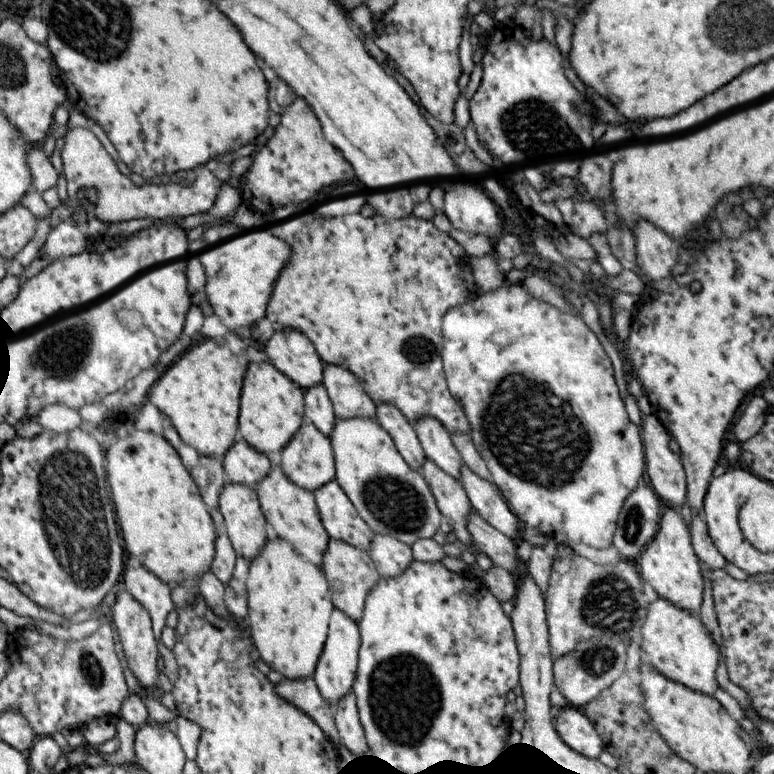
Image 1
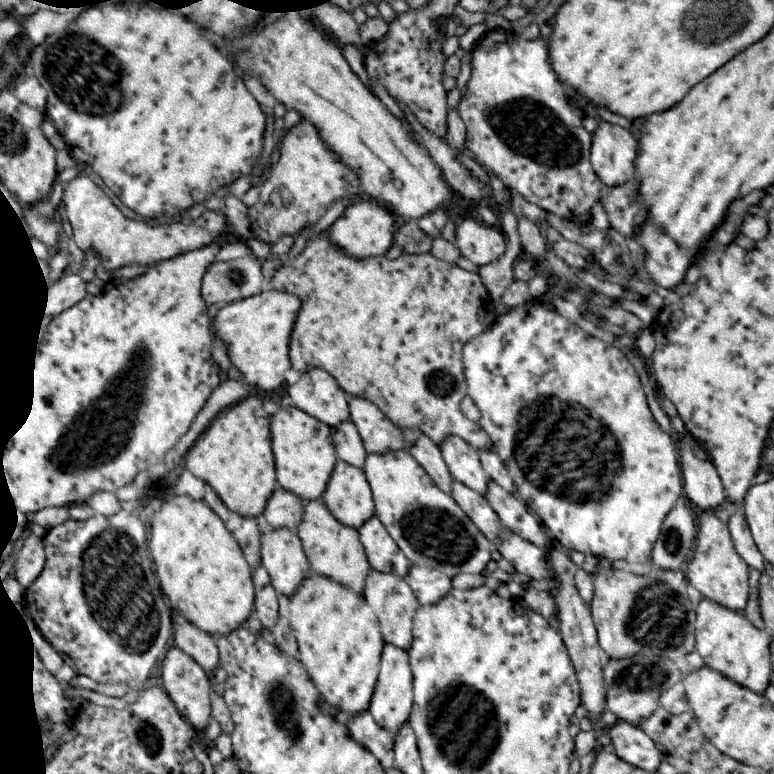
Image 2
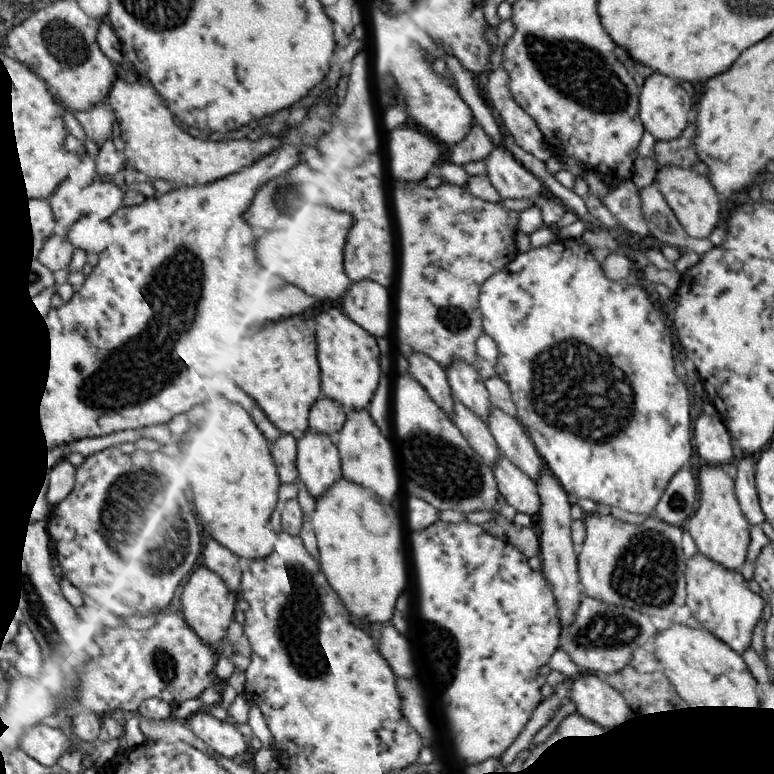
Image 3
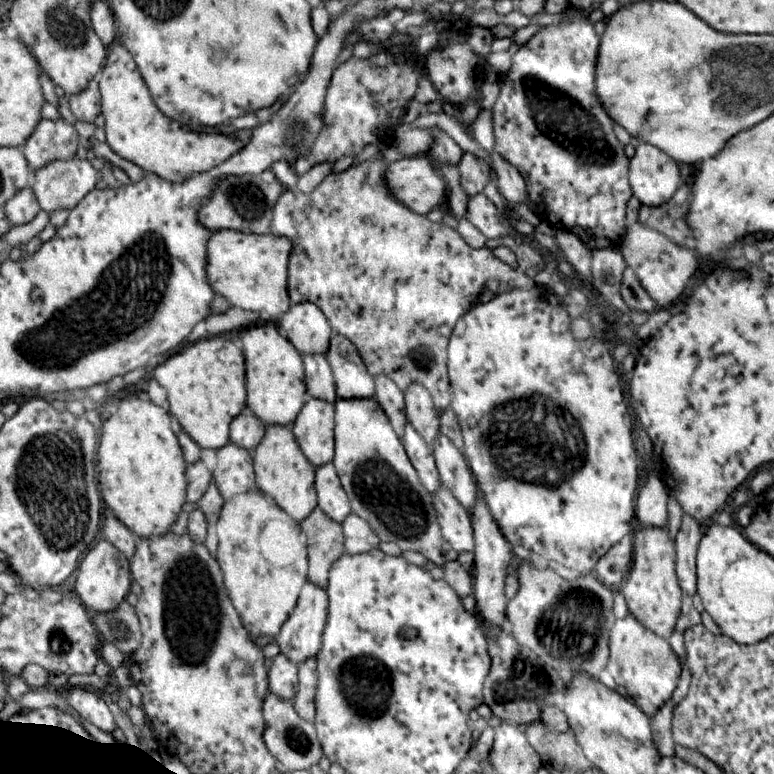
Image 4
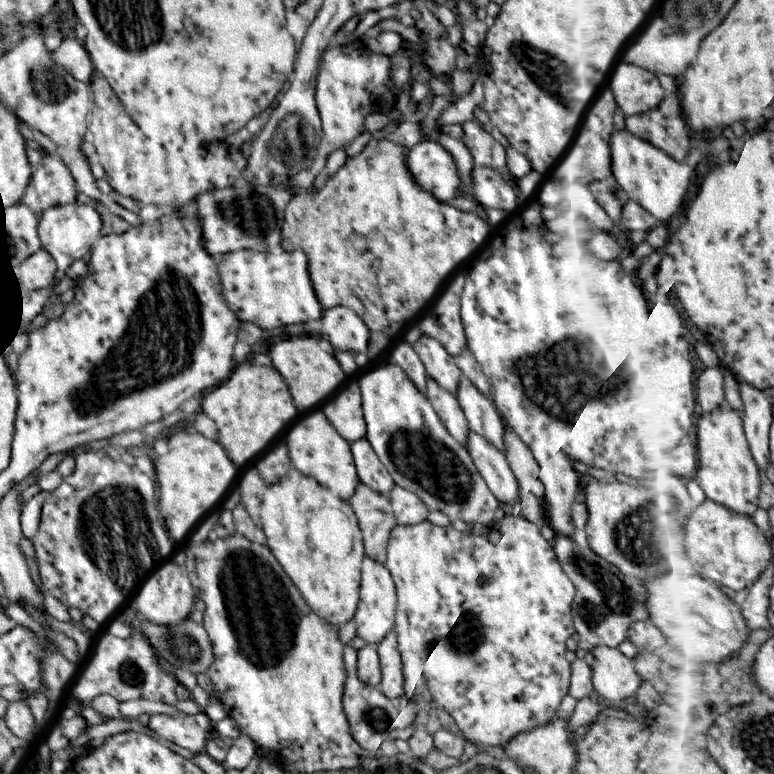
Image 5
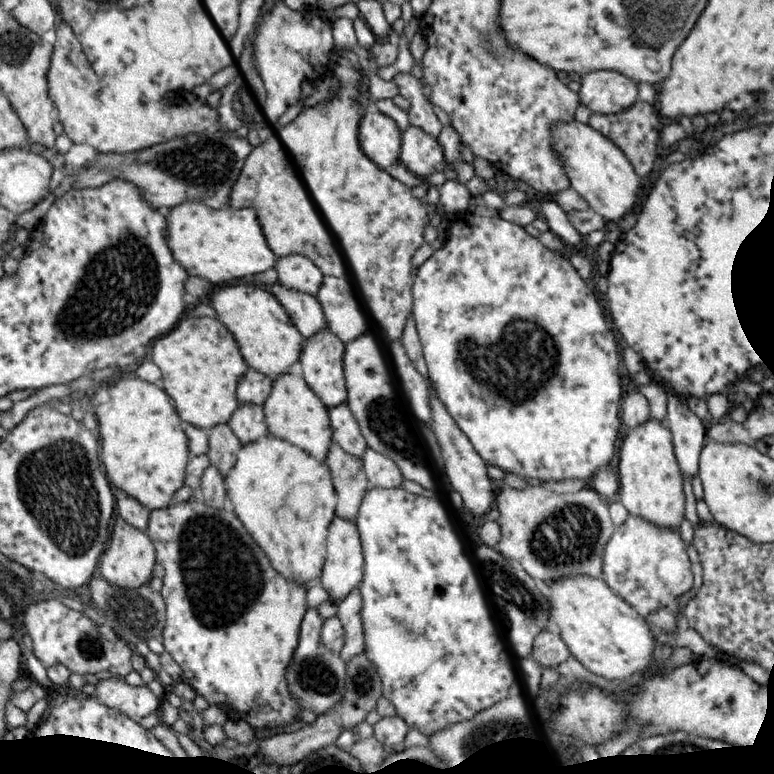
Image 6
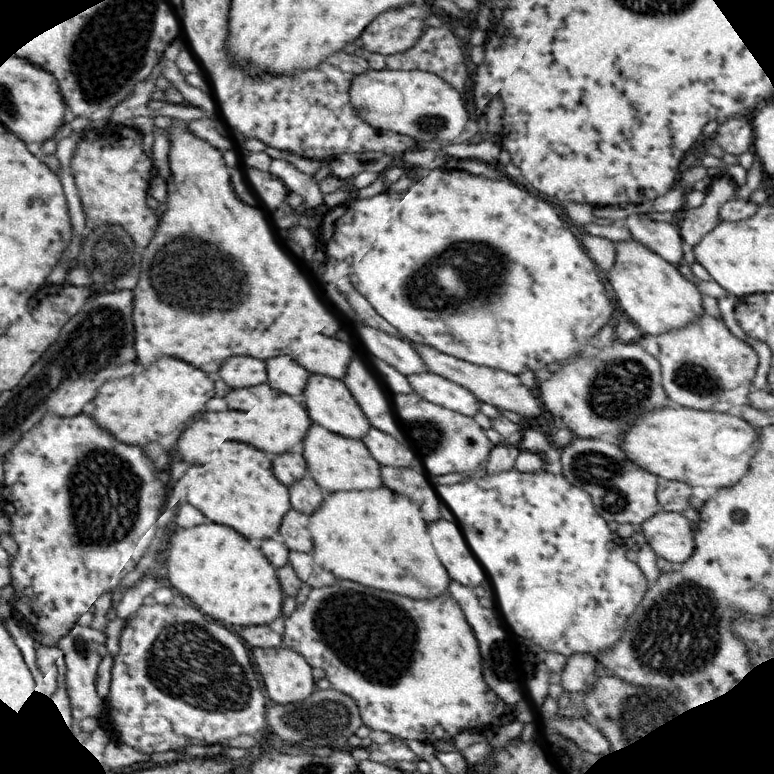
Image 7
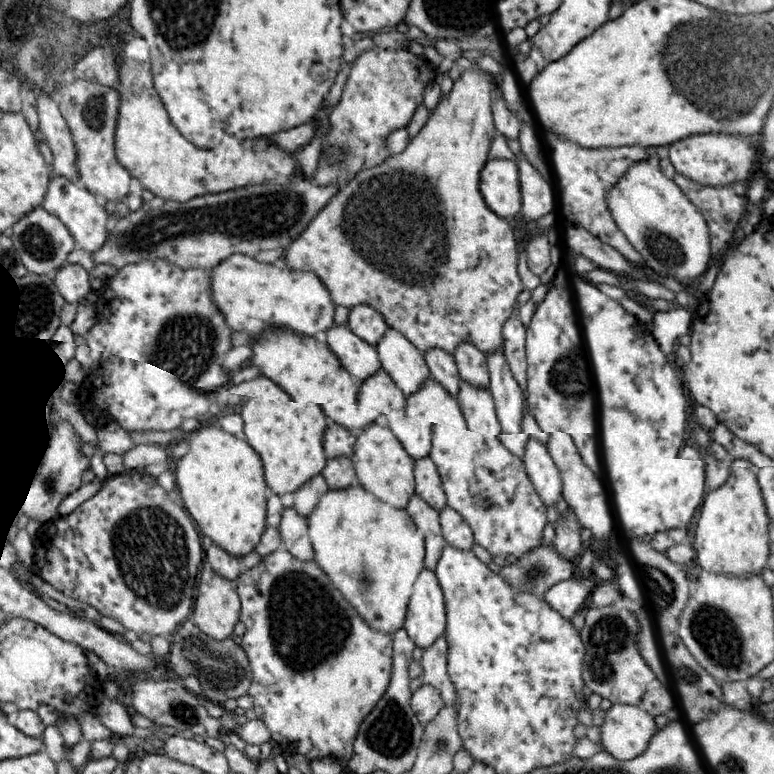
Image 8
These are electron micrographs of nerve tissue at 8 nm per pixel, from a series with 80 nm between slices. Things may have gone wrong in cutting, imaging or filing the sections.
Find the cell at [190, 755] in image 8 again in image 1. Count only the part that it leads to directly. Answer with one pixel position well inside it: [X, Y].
[158, 752]

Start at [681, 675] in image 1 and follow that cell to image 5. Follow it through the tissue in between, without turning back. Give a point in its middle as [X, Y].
[728, 549]

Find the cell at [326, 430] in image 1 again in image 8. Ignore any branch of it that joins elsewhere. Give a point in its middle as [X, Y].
[360, 358]

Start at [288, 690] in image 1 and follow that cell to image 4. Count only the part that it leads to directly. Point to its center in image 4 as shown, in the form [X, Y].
[282, 673]

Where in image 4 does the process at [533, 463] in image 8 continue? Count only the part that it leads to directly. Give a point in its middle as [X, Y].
[455, 526]

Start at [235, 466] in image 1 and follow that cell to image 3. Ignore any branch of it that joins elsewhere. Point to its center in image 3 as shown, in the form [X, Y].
[328, 417]

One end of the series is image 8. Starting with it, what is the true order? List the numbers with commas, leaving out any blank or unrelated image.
8, 7, 6, 5, 4, 3, 2, 1

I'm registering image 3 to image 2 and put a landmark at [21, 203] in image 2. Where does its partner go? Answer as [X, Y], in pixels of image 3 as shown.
[70, 107]

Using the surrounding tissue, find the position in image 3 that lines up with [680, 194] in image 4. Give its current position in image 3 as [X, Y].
[698, 120]

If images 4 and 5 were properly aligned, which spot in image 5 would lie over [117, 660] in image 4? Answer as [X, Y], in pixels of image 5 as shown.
[195, 681]

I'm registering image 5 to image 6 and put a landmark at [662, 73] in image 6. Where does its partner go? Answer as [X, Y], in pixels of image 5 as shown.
[696, 68]

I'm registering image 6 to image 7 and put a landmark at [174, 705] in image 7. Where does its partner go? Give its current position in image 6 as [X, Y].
[20, 515]

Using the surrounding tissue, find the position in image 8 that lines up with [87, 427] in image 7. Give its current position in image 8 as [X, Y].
[213, 281]

